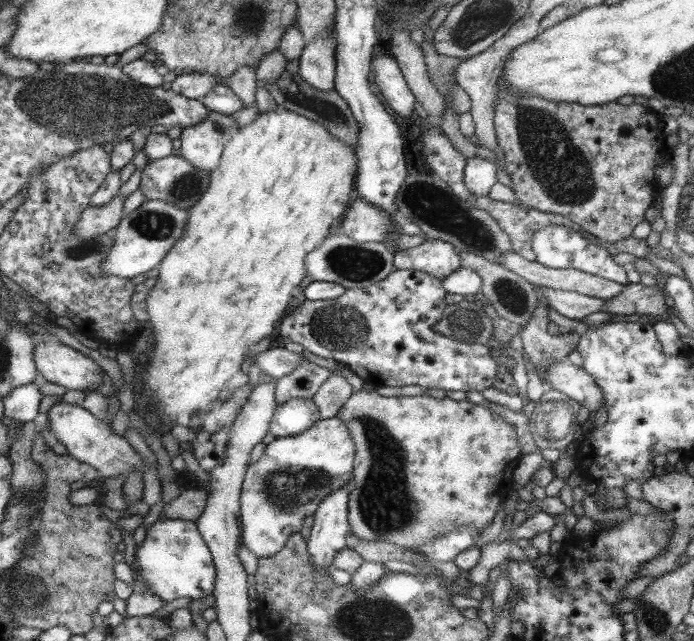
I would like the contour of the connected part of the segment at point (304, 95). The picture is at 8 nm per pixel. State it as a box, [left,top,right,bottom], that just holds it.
[265,69,359,154]

